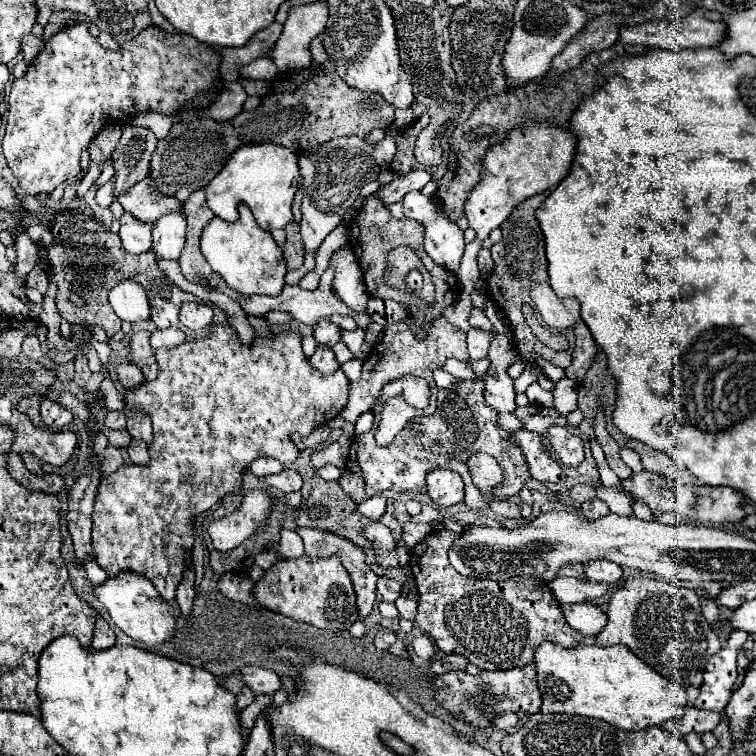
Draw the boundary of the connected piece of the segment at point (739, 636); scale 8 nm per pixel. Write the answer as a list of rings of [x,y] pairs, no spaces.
[[[734,630],[728,642],[708,660],[700,696],[692,702],[694,708],[716,710],[718,714],[724,712],[736,682],[736,656],[746,638],[748,638],[746,632]]]

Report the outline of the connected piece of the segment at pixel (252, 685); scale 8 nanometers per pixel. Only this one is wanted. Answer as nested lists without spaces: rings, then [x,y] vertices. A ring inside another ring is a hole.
[[[244,666],[244,670],[238,670],[240,680],[254,692],[254,694],[274,694],[280,690],[282,682],[274,670],[266,668],[252,668]]]

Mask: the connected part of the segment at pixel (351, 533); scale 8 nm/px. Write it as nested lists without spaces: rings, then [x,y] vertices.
[[[304,466],[298,470],[302,480],[304,480],[304,486],[302,486],[302,504],[298,506],[298,510],[294,512],[294,522],[296,526],[306,526],[306,528],[318,528],[318,530],[326,530],[326,532],[332,532],[336,536],[342,536],[346,540],[350,540],[352,544],[358,544],[360,548],[365,548],[367,554],[366,564],[379,576],[388,576],[389,578],[396,579],[398,582],[403,583],[408,576],[410,576],[410,568],[408,568],[408,550],[406,550],[406,544],[400,536],[400,530],[398,530],[398,524],[394,524],[394,540],[396,540],[396,546],[398,546],[398,568],[384,568],[379,564],[376,564],[376,553],[373,544],[362,536],[362,530],[366,524],[370,524],[368,518],[364,518],[357,508],[356,504],[350,499],[344,496],[342,488],[338,486],[338,482],[326,482],[318,476],[318,472],[312,468],[312,466]]]

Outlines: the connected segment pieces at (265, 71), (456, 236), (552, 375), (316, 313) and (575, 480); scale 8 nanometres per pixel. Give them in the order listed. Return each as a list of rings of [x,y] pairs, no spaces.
[[[258,58],[258,60],[252,60],[252,62],[246,64],[246,66],[240,66],[238,72],[242,74],[242,78],[252,78],[252,80],[266,80],[266,82],[270,82],[270,80],[278,74],[278,68],[274,66],[274,62],[264,60],[264,58]]]
[[[422,192],[406,194],[402,200],[404,216],[414,218],[424,224],[426,240],[424,250],[426,254],[442,268],[456,272],[460,266],[460,258],[464,254],[464,232],[446,218],[440,208],[436,206],[434,196],[424,196]]]
[[[536,358],[536,362],[538,362],[538,366],[542,368],[542,372],[544,372],[552,382],[560,382],[562,378],[566,378],[566,372],[564,372],[562,368],[558,368],[558,366],[546,362],[544,358]]]
[[[328,266],[326,272],[320,278],[320,286],[312,292],[302,290],[300,286],[284,286],[280,296],[250,296],[250,298],[246,296],[246,298],[240,300],[240,304],[242,304],[246,314],[262,316],[268,310],[282,310],[282,312],[292,314],[294,320],[298,320],[302,324],[308,324],[308,326],[314,326],[320,320],[320,316],[332,316],[332,314],[350,314],[352,316],[352,310],[348,310],[348,306],[344,306],[344,302],[340,302],[336,298],[336,294],[332,292],[332,278],[334,278],[334,270]]]
[[[586,438],[586,458],[578,468],[568,468],[568,480],[564,480],[562,484],[558,484],[556,488],[574,488],[576,484],[600,484],[600,474],[598,474],[598,466],[594,462],[594,456],[590,452],[590,442]]]

